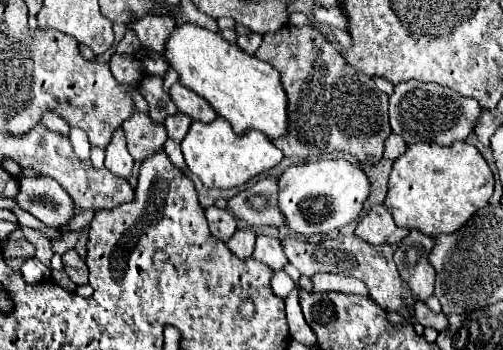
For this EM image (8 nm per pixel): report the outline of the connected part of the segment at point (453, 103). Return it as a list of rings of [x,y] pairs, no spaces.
[[[401,82],[395,86],[395,92],[389,98],[389,122],[395,134],[403,136],[407,144],[433,142],[439,146],[451,146],[457,140],[465,140],[469,132],[473,132],[475,120],[481,114],[479,102],[473,98],[465,98],[451,88],[443,88],[439,84],[423,84],[423,82]]]

